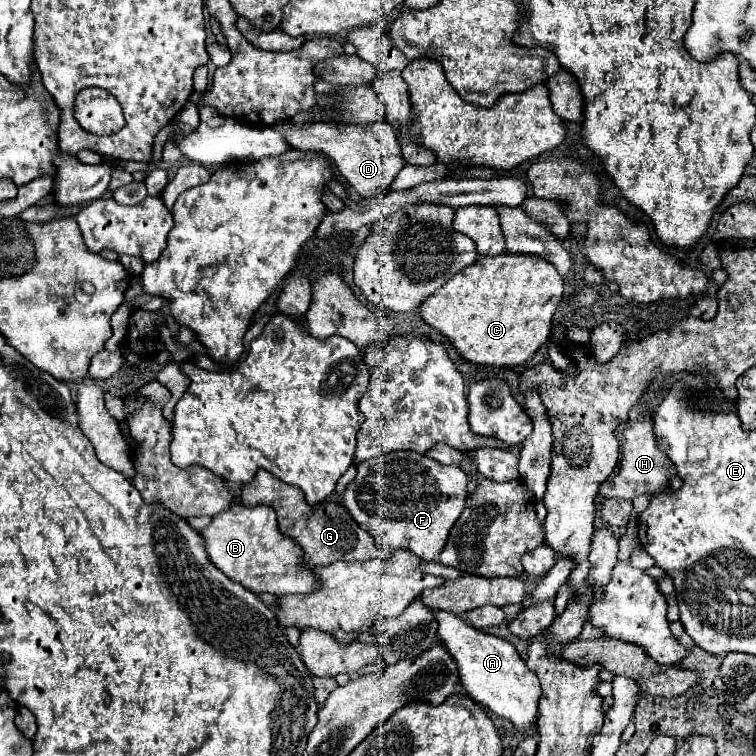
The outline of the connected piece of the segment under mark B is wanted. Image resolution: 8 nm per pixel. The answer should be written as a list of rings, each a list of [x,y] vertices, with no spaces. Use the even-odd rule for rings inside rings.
[[[242,504],[224,510],[212,518],[212,524],[202,532],[210,560],[226,572],[226,576],[242,582],[254,594],[270,592],[276,596],[294,592],[318,590],[320,580],[314,576],[314,566],[306,566],[306,556],[300,546],[280,532],[276,514],[270,506],[246,508]]]

